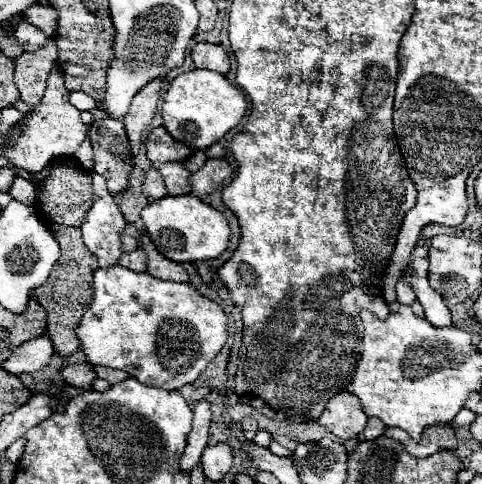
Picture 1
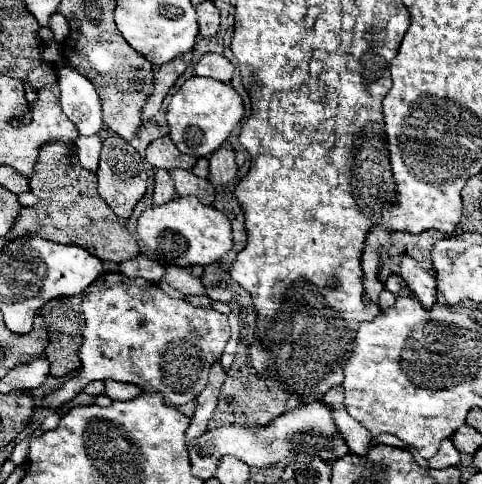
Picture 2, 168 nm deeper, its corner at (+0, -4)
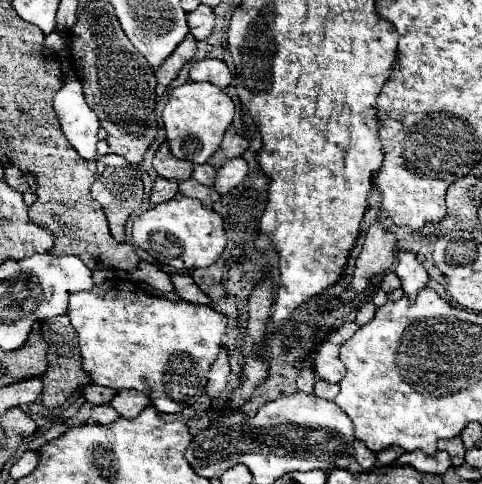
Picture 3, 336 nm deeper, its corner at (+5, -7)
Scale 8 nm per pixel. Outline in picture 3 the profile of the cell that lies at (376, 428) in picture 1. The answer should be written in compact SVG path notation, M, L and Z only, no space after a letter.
M388 447L386 451L378 451L378 453L376 453L378 465L390 465L390 463L394 463L402 453L404 453L402 447Z

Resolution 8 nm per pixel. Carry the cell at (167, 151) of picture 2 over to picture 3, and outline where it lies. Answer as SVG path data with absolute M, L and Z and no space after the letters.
M162 143L160 149L156 151L154 155L154 161L152 161L156 173L164 179L176 179L176 181L182 181L182 179L188 179L192 175L192 163L190 161L182 161L182 159L176 159L172 153L170 153L170 147L168 143Z

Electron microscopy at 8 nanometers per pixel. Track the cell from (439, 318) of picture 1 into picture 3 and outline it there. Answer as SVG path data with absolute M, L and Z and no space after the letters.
M406 251L398 253L396 275L400 277L402 289L404 289L404 293L408 295L410 301L416 301L418 291L428 285L428 273L426 273L426 269L418 263L418 259L412 253L406 253Z

